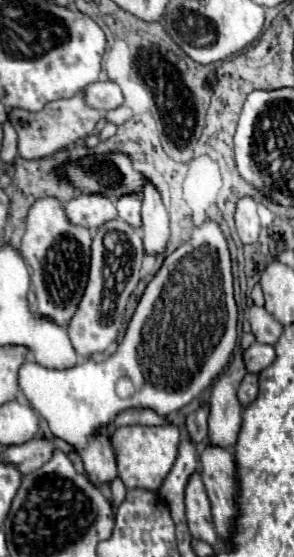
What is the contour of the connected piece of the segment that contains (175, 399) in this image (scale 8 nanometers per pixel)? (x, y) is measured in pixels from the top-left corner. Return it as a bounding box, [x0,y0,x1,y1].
[18,221,238,487]

